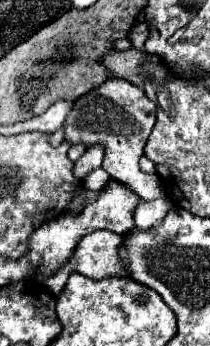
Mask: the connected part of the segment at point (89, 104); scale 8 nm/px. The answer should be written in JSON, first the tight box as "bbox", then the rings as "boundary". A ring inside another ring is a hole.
{"bbox":[65,78,164,200],"boundary":[[[109,78],[103,86],[95,88],[93,92],[77,98],[75,108],[69,112],[65,120],[65,138],[71,144],[103,144],[105,146],[105,158],[103,168],[113,180],[126,184],[143,200],[154,200],[164,196],[163,185],[156,174],[147,174],[139,170],[139,158],[143,156],[145,142],[151,134],[151,128],[155,124],[155,102],[145,96],[141,88],[135,84],[121,80],[121,78]]]}

